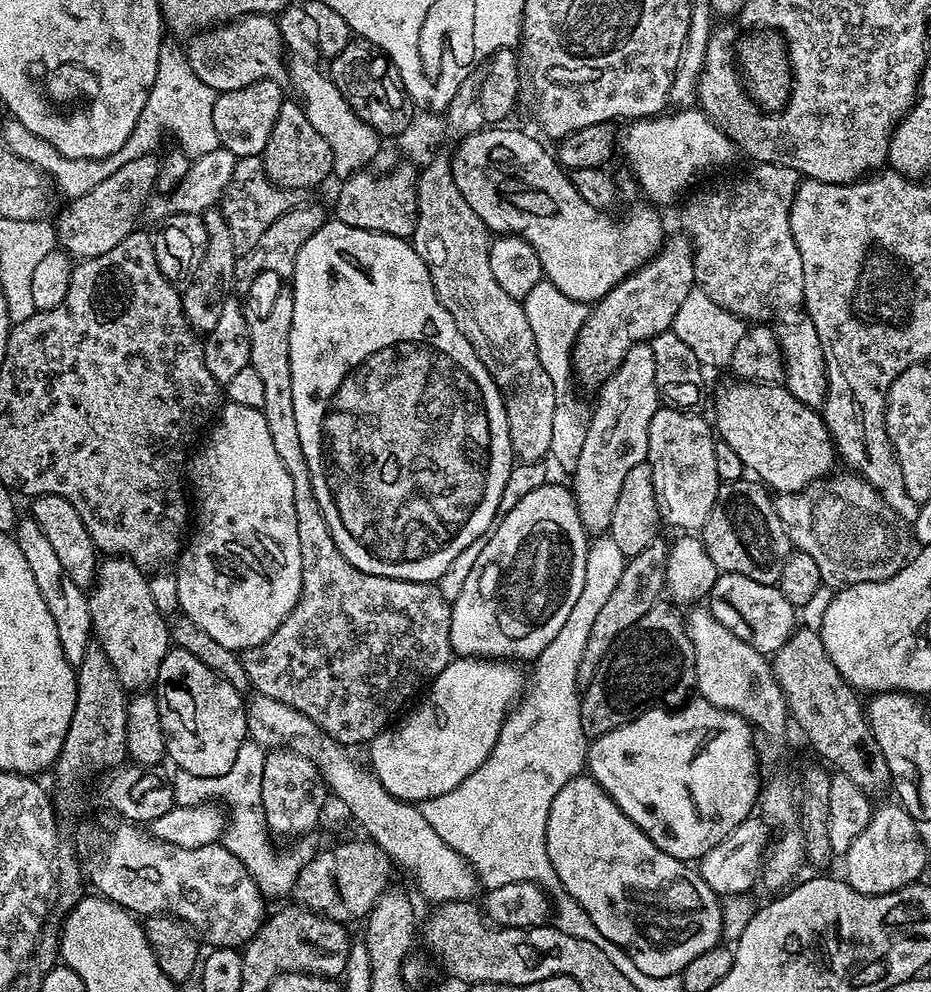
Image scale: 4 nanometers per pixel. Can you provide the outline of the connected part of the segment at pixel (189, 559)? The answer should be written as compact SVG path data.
M228 402L221 407L218 419L211 425L207 433L208 441L199 445L200 453L191 457L186 468L186 476L196 487L196 500L194 496L194 527L187 537L186 543L174 564L174 573L178 584L179 611L189 620L193 620L210 638L222 642L230 651L243 653L245 648L256 648L278 626L284 624L284 619L294 610L302 590L302 550L298 550L298 518L294 518L294 482L290 482L290 474L286 474L286 466L282 466L282 458L278 458L278 450L274 450L274 441L270 439L270 429L266 426L266 418L260 409L254 406L238 406Z

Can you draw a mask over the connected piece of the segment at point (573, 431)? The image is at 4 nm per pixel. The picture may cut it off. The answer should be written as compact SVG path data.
M542 279L523 301L526 322L530 322L530 334L534 334L534 346L538 350L538 360L542 362L542 370L550 374L550 382L554 382L556 405L554 406L554 438L550 438L550 456L556 459L568 474L576 471L578 454L582 454L582 442L586 442L586 430L590 419L589 405L584 405L576 397L572 389L574 373L572 371L572 351L578 338L578 330L586 322L589 305L578 302L574 298L566 298L558 286L549 280Z

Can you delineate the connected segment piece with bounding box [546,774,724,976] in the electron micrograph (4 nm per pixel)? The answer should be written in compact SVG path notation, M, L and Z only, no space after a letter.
M581 775L578 780L579 784L580 792L565 791L558 798L554 798L552 803L552 813L546 826L546 854L550 854L550 866L554 866L562 886L571 894L574 902L578 902L578 906L582 906L582 910L586 910L586 914L590 914L590 922L594 922L594 926L598 926L598 930L606 938L610 938L610 942L614 942L622 950L626 950L626 954L630 954L634 966L638 966L638 970L642 970L642 974L665 972L668 976L679 976L692 959L698 958L698 954L721 943L724 930L724 909L721 897L714 890L710 890L710 886L706 886L699 871L691 863L658 850L658 846L654 846L654 842L650 842L650 838L646 838L646 834L642 834L642 830L638 830L638 826L634 826L634 822L630 822L630 818L626 818L626 814L622 814L622 810L612 801L612 797L604 793L600 783L592 779L591 775Z

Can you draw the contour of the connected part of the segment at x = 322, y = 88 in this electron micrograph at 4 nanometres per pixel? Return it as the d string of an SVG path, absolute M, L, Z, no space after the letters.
M292 56L286 64L286 80L296 87L296 92L300 95L299 103L303 107L306 118L310 118L310 126L314 126L314 130L318 130L318 134L326 138L332 155L333 173L337 177L340 175L340 178L347 178L352 173L367 169L371 165L368 163L380 152L382 137L369 124L362 122L362 118L358 118L350 102L342 98L331 75L327 71L319 72L316 67L313 61Z

